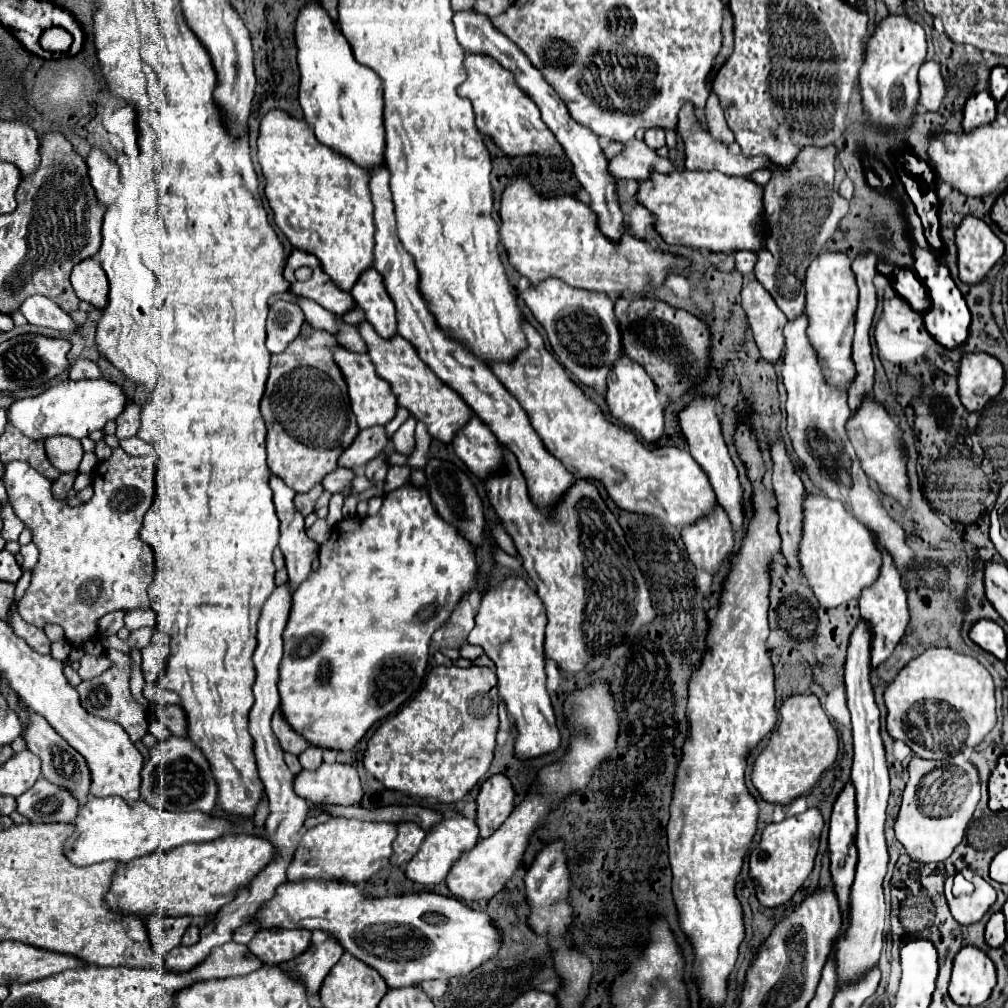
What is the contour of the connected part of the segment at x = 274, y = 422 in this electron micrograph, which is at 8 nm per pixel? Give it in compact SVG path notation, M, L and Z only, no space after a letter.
M303 322L299 336L281 354L271 356L269 380L261 398L267 426L267 466L295 492L309 492L339 464L337 458L359 434L343 372L333 360L337 340L331 332Z

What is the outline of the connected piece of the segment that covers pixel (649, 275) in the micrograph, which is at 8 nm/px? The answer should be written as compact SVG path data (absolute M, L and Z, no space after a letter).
M513 180L507 184L501 196L501 242L509 252L509 262L521 276L527 276L531 284L547 278L559 278L573 288L617 294L631 292L635 296L645 294L647 288L663 286L669 274L683 274L689 270L691 260L671 252L653 248L647 240L625 232L621 240L609 242L599 230L597 214L577 198L539 198L533 186L525 180Z

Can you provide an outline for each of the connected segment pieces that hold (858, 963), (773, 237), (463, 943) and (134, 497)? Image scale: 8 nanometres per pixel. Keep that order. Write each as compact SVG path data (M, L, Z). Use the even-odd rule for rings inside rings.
M859 620L849 638L847 662L845 662L845 686L847 686L847 708L851 712L853 722L853 770L851 782L857 794L857 850L859 862L855 872L855 882L851 890L851 914L849 914L849 934L841 934L837 940L837 986L845 982L845 978L857 978L857 974L865 974L869 966L875 966L881 954L883 926L885 926L885 900L883 900L883 878L887 874L887 844L885 844L885 808L889 798L889 766L885 758L885 744L881 738L881 712L875 702L875 692L869 680L871 672L871 646L873 630L865 620Z
M807 146L789 168L789 174L773 172L771 182L763 186L767 248L757 252L755 276L789 320L795 320L805 310L803 278L809 262L825 248L825 242L835 234L849 210L849 202L833 188L835 154L835 146Z
M309 880L309 882L285 882L277 888L277 894L265 902L265 908L261 908L255 916L255 920L261 922L261 928L273 928L273 926L279 926L279 928L307 928L307 930L325 930L325 932L333 932L341 946L351 952L357 960L369 964L371 968L375 968L387 982L389 988L403 988L403 986L413 986L413 984L421 984L425 980L449 980L453 976L465 976L469 972L473 972L475 968L479 968L481 964L485 964L487 960L495 958L501 950L501 934L499 934L499 928L495 926L495 922L491 920L489 914L481 912L481 910L473 910L469 908L467 904L463 904L461 900L457 898L447 898L447 896L441 896L441 894L433 894L433 892L419 892L419 894L403 894L403 896L385 896L385 898L369 898L365 896L363 892L359 892L353 884L347 884L347 882L325 882L325 880Z
M115 448L109 460L95 466L93 486L95 494L89 502L69 508L65 502L57 502L51 494L51 480L33 470L27 462L15 460L5 464L3 486L7 488L9 502L17 518L33 532L33 542L39 548L39 562L33 568L31 584L19 602L19 614L25 622L43 628L47 624L59 624L71 644L81 646L95 638L97 620L103 614L115 610L133 610L149 606L149 586L155 576L155 556L147 542L139 538L145 512L153 506L155 498L155 462L153 458L135 458Z

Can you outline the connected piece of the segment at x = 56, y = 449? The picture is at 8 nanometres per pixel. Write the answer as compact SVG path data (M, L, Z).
M69 436L47 438L45 450L47 450L49 462L61 472L77 470L81 464L81 458L83 458L81 442L77 438L69 438Z

